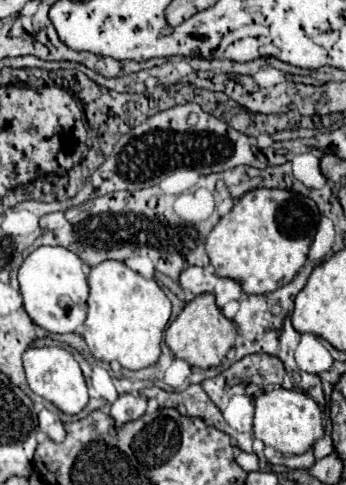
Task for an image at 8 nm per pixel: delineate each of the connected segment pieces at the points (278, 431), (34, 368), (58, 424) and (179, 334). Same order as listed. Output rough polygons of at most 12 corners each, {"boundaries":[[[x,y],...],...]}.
{"boundaries":[[[298,388],[262,392],[254,438],[304,454],[324,434],[322,410]],[[58,346],[28,348],[28,386],[66,414],[88,404],[74,356]],[[56,412],[38,414],[40,430],[56,442],[64,440],[66,430]],[[212,294],[188,302],[166,344],[190,366],[218,366],[236,328]]]}

